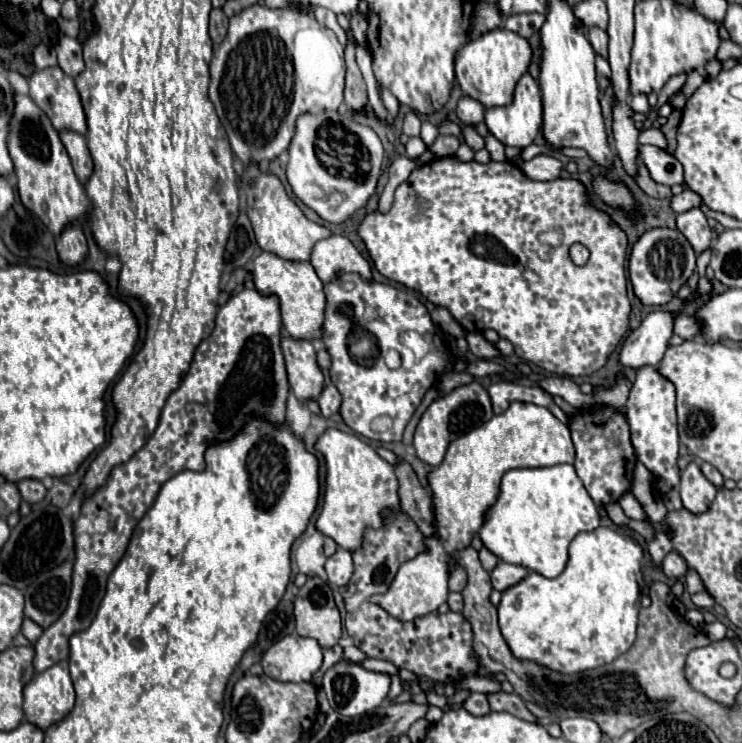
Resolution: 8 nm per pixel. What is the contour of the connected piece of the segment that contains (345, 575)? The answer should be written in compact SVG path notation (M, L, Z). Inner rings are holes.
M337 548L337 552L327 558L325 572L327 572L327 578L329 578L331 584L335 584L335 586L347 586L351 574L353 574L351 552L343 550L343 548Z

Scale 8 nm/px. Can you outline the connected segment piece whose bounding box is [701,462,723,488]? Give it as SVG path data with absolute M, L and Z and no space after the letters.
M703 462L703 464L701 464L701 470L703 470L703 474L707 476L707 480L711 480L717 488L721 488L721 486L723 486L723 476L721 476L721 472L719 472L715 466L711 466L711 464Z

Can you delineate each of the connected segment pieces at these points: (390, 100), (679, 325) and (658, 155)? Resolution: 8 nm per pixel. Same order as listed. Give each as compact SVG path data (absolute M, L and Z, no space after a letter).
M378 85L378 90L380 92L380 96L382 97L384 106L386 107L389 113L389 122L392 123L399 112L399 107L400 107L399 101L391 93L390 90L383 88L379 85Z
M677 316L677 320L675 320L677 336L681 336L683 340L693 340L699 336L699 332L701 332L699 320L695 320L693 316Z
M641 146L639 148L639 160L649 168L651 178L659 184L673 186L683 184L683 166L681 162L667 154L663 148L657 146Z

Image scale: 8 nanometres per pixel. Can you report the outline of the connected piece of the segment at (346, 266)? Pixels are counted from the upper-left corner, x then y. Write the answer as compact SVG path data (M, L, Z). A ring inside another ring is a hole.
M331 236L319 240L311 254L311 264L317 276L327 284L327 280L335 280L335 276L357 272L363 280L371 280L369 262L357 252L357 248L345 236Z

